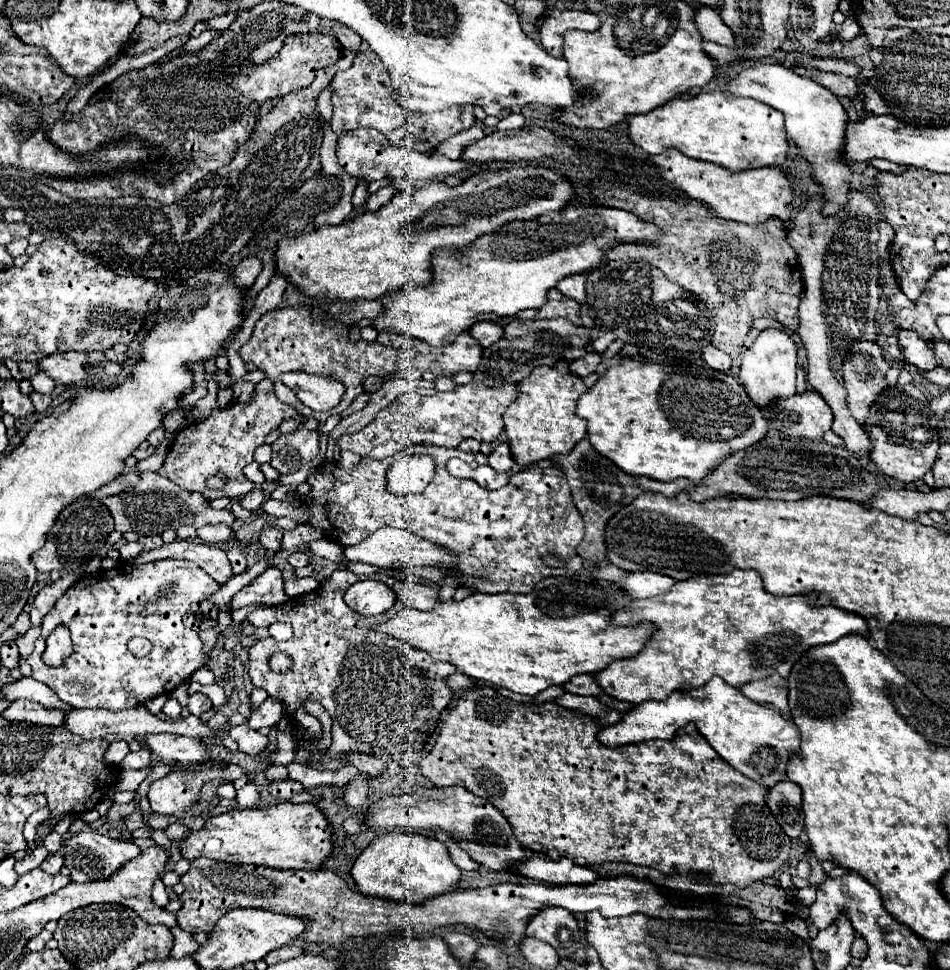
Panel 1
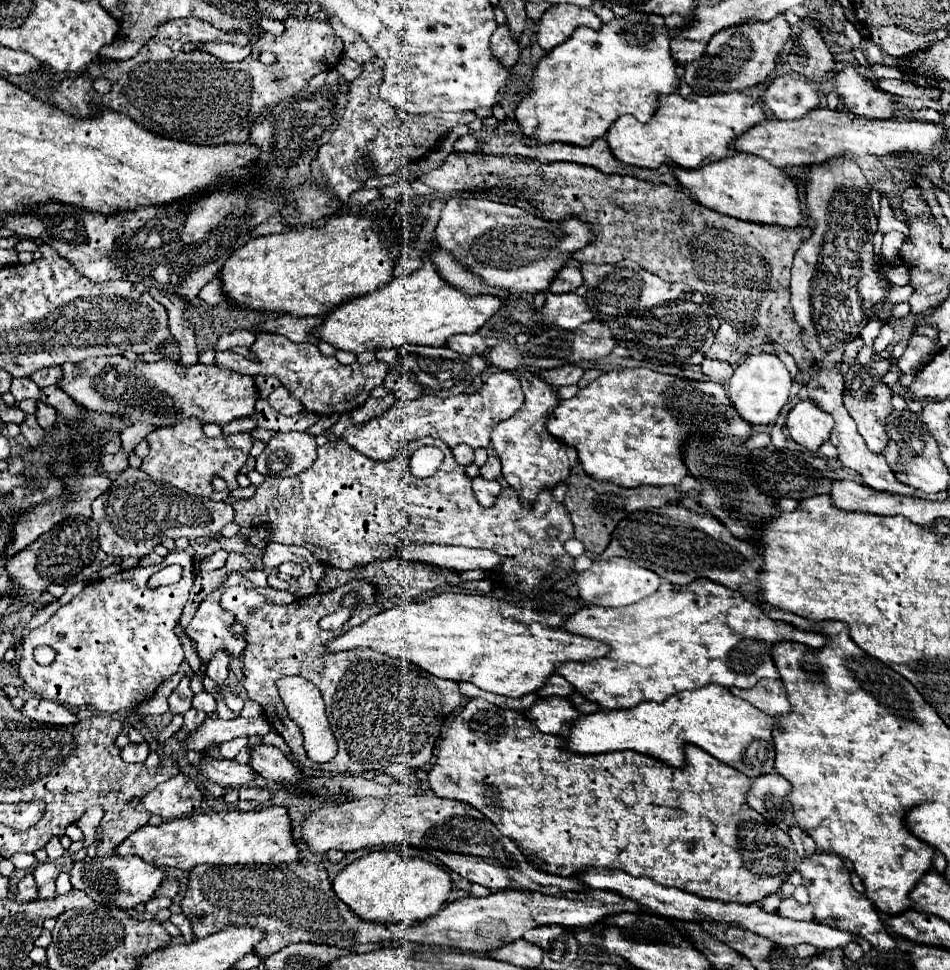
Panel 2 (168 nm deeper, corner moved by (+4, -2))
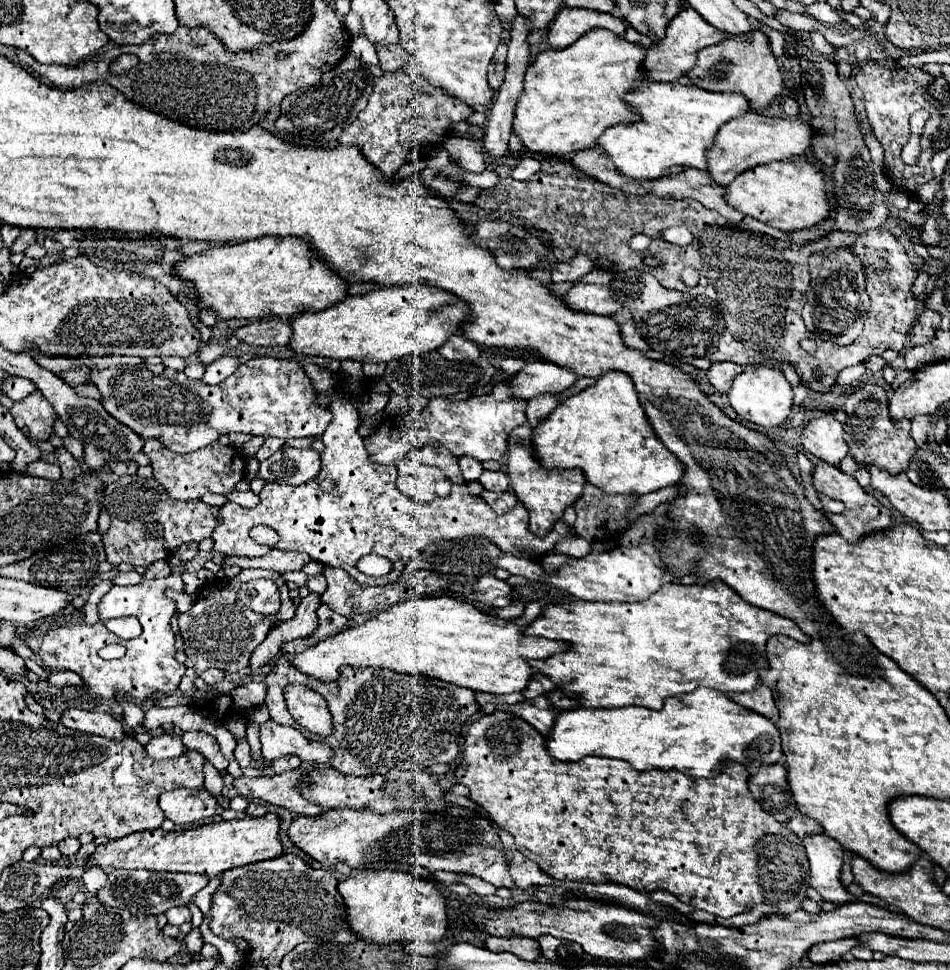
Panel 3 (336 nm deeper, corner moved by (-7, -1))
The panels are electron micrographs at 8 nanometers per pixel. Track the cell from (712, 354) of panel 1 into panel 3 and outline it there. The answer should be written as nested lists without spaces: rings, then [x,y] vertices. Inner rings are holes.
[[[723,361],[723,363],[713,363],[713,365],[709,367],[709,371],[707,371],[707,377],[709,377],[709,383],[711,383],[719,393],[729,393],[733,379],[735,379],[741,371],[743,371],[741,365]]]

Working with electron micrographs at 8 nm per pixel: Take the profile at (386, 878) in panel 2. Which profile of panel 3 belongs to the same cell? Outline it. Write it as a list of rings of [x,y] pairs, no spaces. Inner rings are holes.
[[[357,871],[337,885],[345,907],[347,925],[363,941],[375,945],[415,941],[435,943],[445,937],[447,931],[447,905],[445,897],[435,889],[435,883],[419,881],[409,871]]]

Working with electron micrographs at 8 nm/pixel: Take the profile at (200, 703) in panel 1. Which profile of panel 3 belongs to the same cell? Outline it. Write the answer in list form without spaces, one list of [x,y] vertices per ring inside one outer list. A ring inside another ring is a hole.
[[[205,731],[183,733],[183,745],[187,745],[187,749],[199,751],[217,771],[225,771],[229,767],[229,759],[223,757],[223,753],[219,749],[219,743],[215,741],[215,737],[211,737]]]

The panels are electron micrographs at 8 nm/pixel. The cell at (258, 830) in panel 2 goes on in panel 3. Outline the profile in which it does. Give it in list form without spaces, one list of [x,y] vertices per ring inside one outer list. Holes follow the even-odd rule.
[[[265,813],[263,817],[207,823],[201,827],[171,831],[171,833],[165,833],[163,829],[139,831],[99,845],[85,859],[83,869],[89,869],[91,865],[99,865],[105,873],[111,873],[113,869],[147,869],[147,871],[201,873],[207,877],[215,877],[233,867],[279,857],[283,853],[283,847],[277,837],[277,831],[279,831],[279,819],[273,813]]]

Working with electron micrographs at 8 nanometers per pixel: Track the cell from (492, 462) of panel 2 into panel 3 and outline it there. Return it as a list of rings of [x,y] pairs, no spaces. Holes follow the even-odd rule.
[[[485,471],[485,473],[479,477],[479,483],[483,485],[483,489],[495,491],[495,493],[497,493],[497,491],[503,493],[503,491],[509,489],[509,479],[507,479],[507,475],[501,473],[501,471]]]

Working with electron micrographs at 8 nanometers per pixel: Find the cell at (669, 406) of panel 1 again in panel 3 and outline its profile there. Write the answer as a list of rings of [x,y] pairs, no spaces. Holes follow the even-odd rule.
[[[609,371],[591,387],[561,401],[533,429],[531,443],[535,459],[545,469],[579,467],[591,485],[611,495],[645,495],[683,477],[683,463],[663,449],[645,417],[633,381],[621,371]]]

